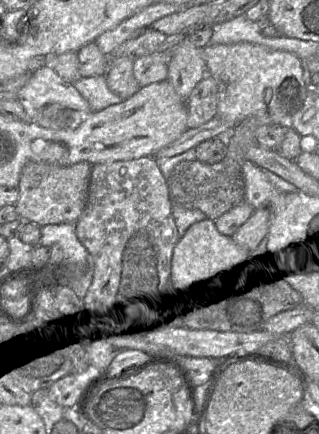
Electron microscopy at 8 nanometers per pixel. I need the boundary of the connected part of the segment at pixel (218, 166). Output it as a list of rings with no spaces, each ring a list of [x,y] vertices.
[[[197,159],[183,161],[176,165],[167,179],[167,184],[172,204],[198,209],[213,221],[242,203],[245,196],[241,169],[234,164],[229,164],[228,161],[214,164],[203,163]]]

